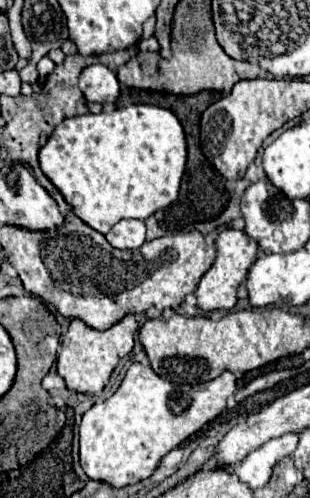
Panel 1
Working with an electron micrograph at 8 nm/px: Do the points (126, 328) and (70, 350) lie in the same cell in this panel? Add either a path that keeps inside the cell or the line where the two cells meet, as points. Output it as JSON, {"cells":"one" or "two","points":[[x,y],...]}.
{"cells":"one","points":[[84,350]]}

